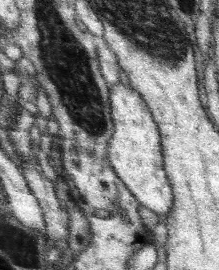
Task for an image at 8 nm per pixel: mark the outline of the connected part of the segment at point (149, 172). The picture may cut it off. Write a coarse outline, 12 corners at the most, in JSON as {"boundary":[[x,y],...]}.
{"boundary":[[131,85],[109,86],[108,159],[139,203],[175,202],[159,126]]}

